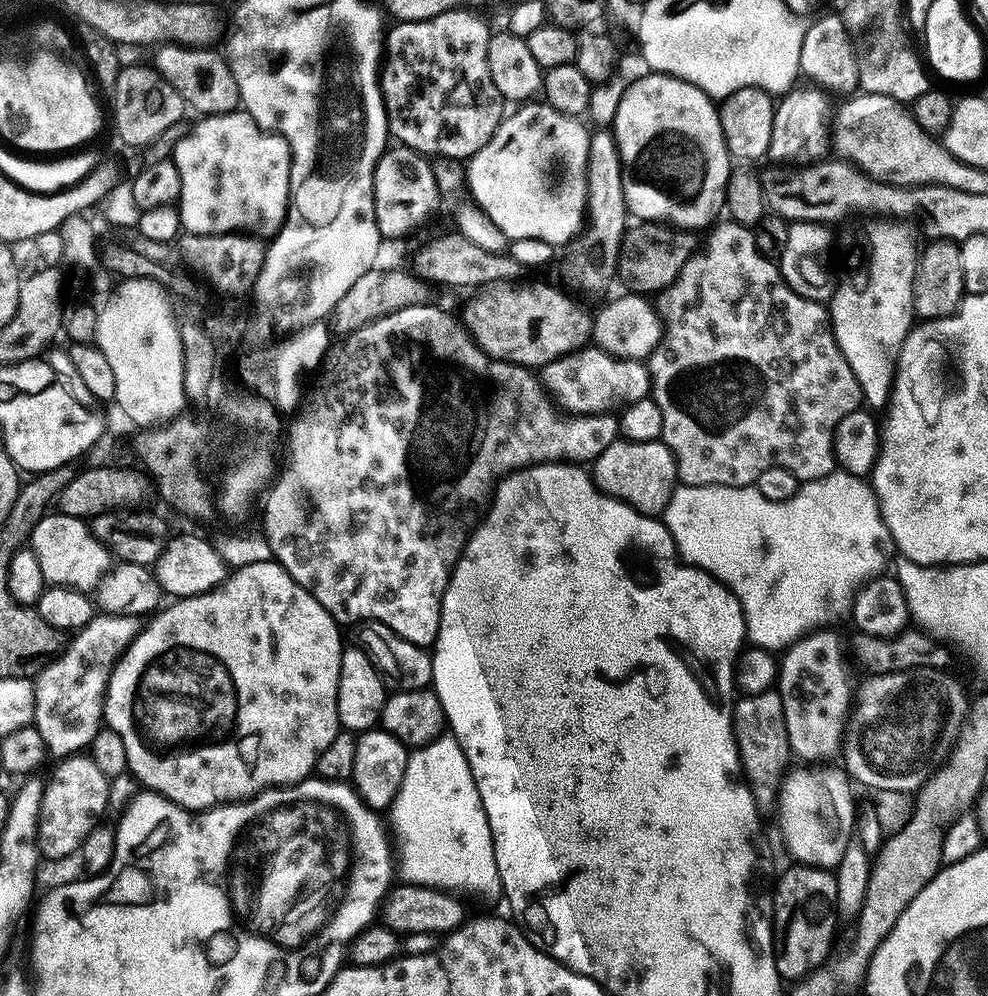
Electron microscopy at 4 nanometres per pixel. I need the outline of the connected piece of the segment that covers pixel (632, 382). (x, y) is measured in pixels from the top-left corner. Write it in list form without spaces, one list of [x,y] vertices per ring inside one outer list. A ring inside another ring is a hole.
[[[595,346],[567,352],[543,365],[542,382],[557,405],[568,414],[608,414],[621,405],[645,399],[650,392],[648,366],[644,360],[618,360]]]

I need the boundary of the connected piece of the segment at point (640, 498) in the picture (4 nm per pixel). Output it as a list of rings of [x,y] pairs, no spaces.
[[[618,438],[591,465],[590,475],[596,487],[608,496],[631,506],[644,516],[659,517],[678,487],[676,460],[660,440],[634,442]]]

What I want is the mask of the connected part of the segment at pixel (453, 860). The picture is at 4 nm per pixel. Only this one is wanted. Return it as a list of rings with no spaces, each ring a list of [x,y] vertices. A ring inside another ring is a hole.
[[[441,734],[429,744],[417,748],[408,757],[406,774],[390,809],[390,828],[400,839],[398,844],[398,872],[409,884],[423,884],[426,888],[481,892],[484,896],[501,895],[500,875],[494,862],[494,842],[490,834],[490,822],[486,822],[486,810],[474,782],[474,774],[466,762],[466,754],[451,734]]]

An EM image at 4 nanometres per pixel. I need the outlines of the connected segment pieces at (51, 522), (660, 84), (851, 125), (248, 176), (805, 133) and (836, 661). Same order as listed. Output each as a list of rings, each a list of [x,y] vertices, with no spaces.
[[[41,515],[30,537],[32,553],[42,566],[42,574],[49,585],[76,588],[80,592],[95,593],[102,578],[113,567],[114,557],[108,547],[92,532],[81,517]]]
[[[647,75],[625,87],[618,102],[616,117],[610,125],[620,151],[627,211],[631,215],[633,212],[637,216],[635,219],[640,222],[659,222],[685,230],[707,229],[725,207],[728,180],[734,175],[734,164],[723,138],[717,105],[711,96],[676,76]]]
[[[856,94],[852,105],[839,111],[838,121],[834,126],[834,144],[840,147],[839,154],[845,161],[851,162],[861,172],[877,177],[889,184],[926,185],[941,184],[954,187],[970,194],[970,164],[954,158],[939,139],[922,131],[918,122],[912,117],[911,111],[901,101],[885,96]]]
[[[243,110],[226,112],[220,115],[205,115],[198,119],[197,124],[193,123],[188,129],[188,133],[176,143],[172,149],[170,159],[176,164],[176,169],[180,175],[180,199],[178,201],[178,211],[180,216],[180,227],[185,233],[194,236],[205,236],[206,234],[222,234],[223,232],[243,232],[249,230],[260,230],[265,228],[268,234],[275,233],[284,222],[284,217],[288,215],[288,187],[290,186],[290,166],[292,165],[292,155],[288,149],[288,143],[277,133],[267,131],[255,124],[252,117]]]
[[[800,82],[775,101],[773,130],[767,155],[776,162],[816,162],[827,157],[830,148],[830,129],[834,124],[834,110],[828,101],[829,93],[812,82]]]
[[[812,630],[783,649],[778,660],[778,691],[784,711],[785,736],[788,739],[788,751],[793,757],[805,760],[808,764],[820,764],[823,760],[832,760],[841,755],[850,713],[854,708],[854,684],[848,673],[846,644],[832,630]]]

